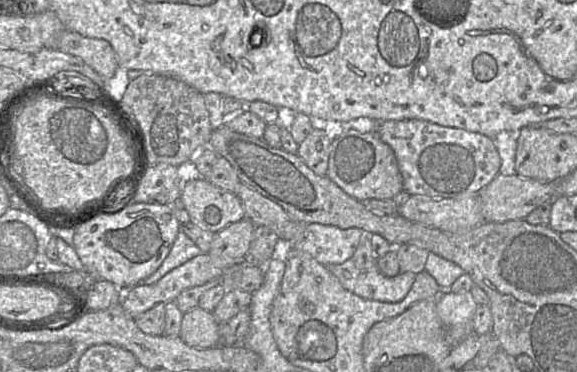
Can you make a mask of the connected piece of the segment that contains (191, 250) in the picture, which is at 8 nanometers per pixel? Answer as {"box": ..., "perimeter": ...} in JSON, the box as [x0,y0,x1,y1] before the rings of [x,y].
{"box":[137,231,202,285],"perimeter":[[[179,231],[162,264],[154,273],[141,280],[137,285],[151,285],[157,282],[169,271],[184,264],[201,253],[202,252],[197,245],[190,240],[183,231]]]}

